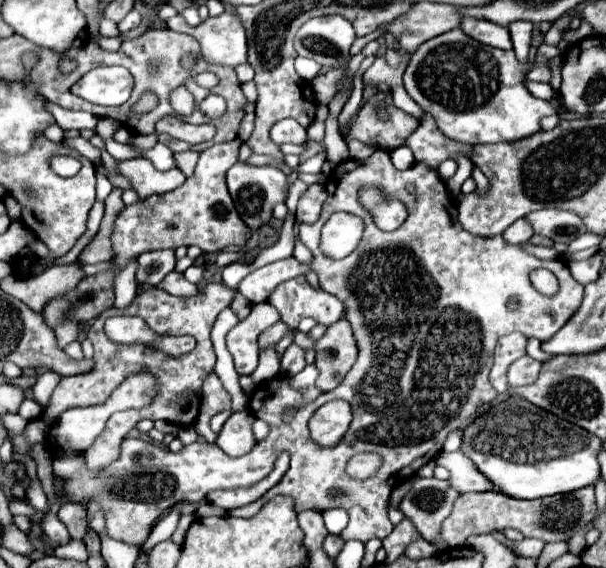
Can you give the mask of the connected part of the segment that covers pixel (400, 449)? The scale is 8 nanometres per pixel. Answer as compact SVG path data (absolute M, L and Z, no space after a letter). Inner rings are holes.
M374 151L364 161L348 159L336 165L330 181L324 185L328 199L322 205L320 219L298 227L300 241L314 253L312 265L300 265L294 257L288 257L246 275L238 291L256 305L252 305L252 313L228 333L226 345L238 374L250 375L258 365L258 336L280 319L272 305L260 301L266 301L272 289L282 281L302 275L302 269L314 269L320 287L338 297L346 307L346 321L352 323L358 343L354 367L334 391L322 393L310 403L302 399L302 393L288 387L286 377L280 379L278 375L258 385L250 397L250 409L258 419L270 425L270 435L256 443L254 451L236 459L224 455L216 443L192 443L180 453L172 453L160 445L130 437L122 441L120 457L102 471L90 471L84 453L68 451L54 455L52 469L54 477L60 481L62 499L80 505L88 505L90 499L94 499L102 505L108 537L142 545L152 533L160 513L168 507L180 501L198 504L206 500L210 491L219 488L252 485L264 479L272 471L276 457L286 451L290 453L290 469L282 481L266 493L268 497L290 495L294 497L296 511L344 507L350 513L350 525L342 531L345 541L383 540L394 528L386 517L392 487L412 477L422 465L434 459L452 429L472 423L478 407L496 399L498 393L488 383L488 373L498 337L520 331L526 337L546 341L580 307L584 287L574 281L564 261L540 261L524 251L522 245L506 243L502 235L482 239L464 231L458 223L456 203L450 199L436 169L414 163L410 169L398 171L386 151ZM366 183L376 183L390 197L408 203L408 219L402 227L386 233L372 223L368 211L358 203L358 189ZM336 211L360 215L366 223L360 245L346 259L330 259L322 255L318 247L320 229ZM538 267L546 267L556 275L560 283L556 295L546 297L532 287L528 275ZM510 295L524 295L524 305L520 305L516 313L506 307ZM340 387L354 391L350 401L354 419L336 447L322 447L310 439L308 419L320 405L336 399ZM290 407L294 407L294 419L286 423L280 419L280 413ZM360 451L376 451L382 455L382 467L370 479L352 479L346 475L346 463Z

